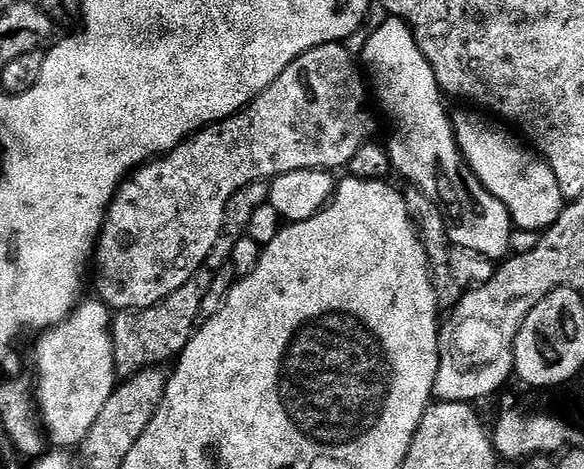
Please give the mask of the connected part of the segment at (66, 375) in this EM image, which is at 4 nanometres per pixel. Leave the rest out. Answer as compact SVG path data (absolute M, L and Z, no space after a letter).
M80 302L71 316L61 321L56 327L42 332L35 343L35 383L33 382L33 399L37 404L37 419L55 449L78 448L85 441L89 429L93 429L93 421L105 409L105 401L115 392L117 372L115 354L109 330L109 311L102 302Z

